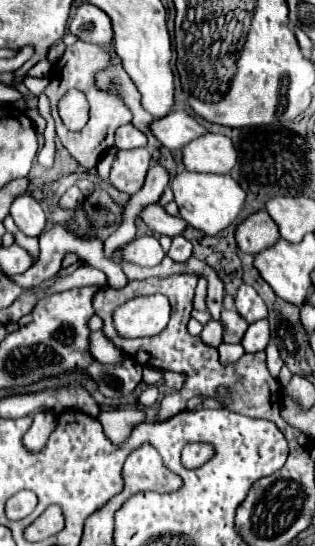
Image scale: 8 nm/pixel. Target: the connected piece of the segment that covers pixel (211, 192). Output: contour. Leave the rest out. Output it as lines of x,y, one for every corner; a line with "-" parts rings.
183,171
171,179
171,187
175,191
175,203
179,205
181,217
195,229
217,235
227,229
241,213
245,205
245,191
231,175
209,175
209,173
191,173

